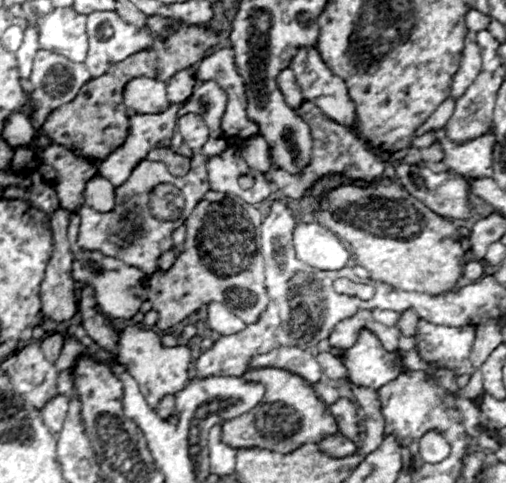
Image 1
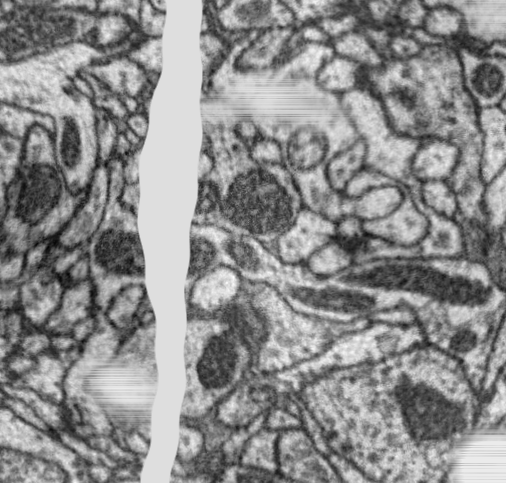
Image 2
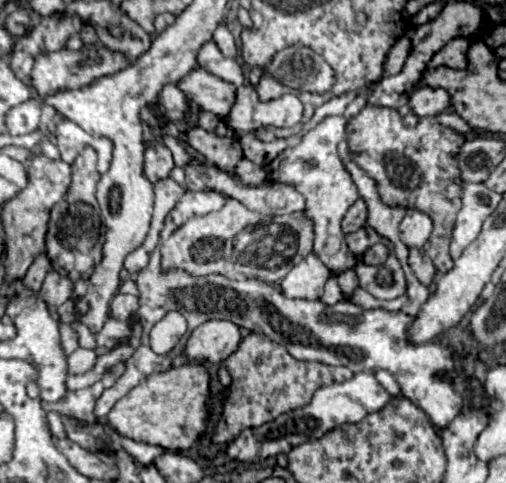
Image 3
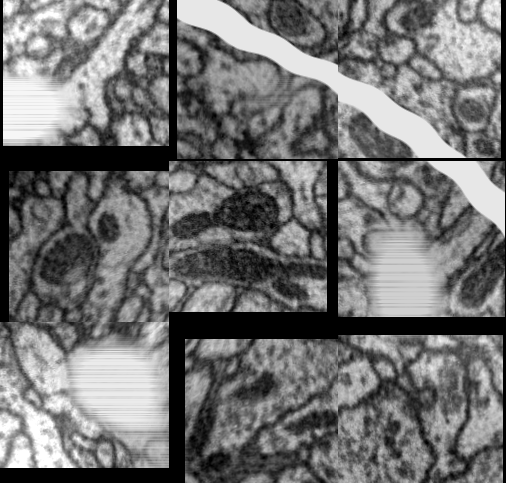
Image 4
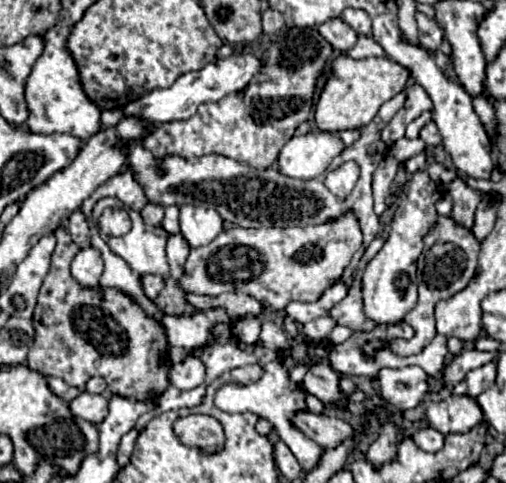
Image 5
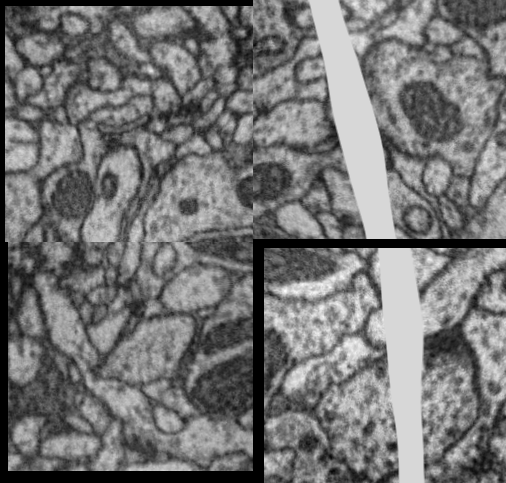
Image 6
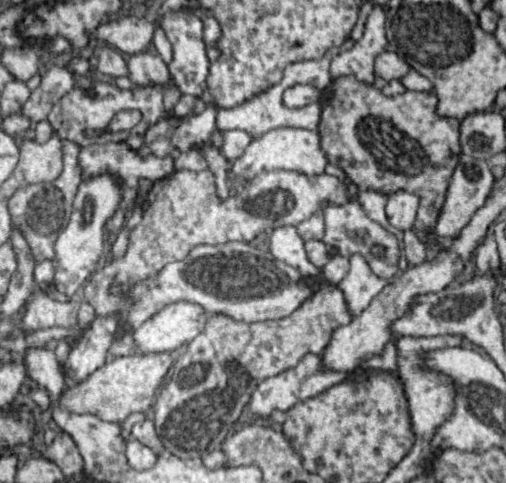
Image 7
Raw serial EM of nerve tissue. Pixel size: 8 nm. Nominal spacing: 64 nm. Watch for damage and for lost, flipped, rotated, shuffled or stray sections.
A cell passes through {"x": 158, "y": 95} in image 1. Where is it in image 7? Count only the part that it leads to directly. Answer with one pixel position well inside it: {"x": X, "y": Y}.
{"x": 402, "y": 206}

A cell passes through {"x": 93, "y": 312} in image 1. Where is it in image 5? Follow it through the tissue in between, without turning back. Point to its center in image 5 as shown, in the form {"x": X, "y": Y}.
{"x": 327, "y": 430}

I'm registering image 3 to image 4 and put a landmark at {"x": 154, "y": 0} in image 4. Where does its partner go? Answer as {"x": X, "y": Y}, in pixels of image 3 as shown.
{"x": 189, "y": 39}

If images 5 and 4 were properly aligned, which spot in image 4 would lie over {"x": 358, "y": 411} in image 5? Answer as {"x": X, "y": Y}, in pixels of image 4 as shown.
{"x": 116, "y": 66}

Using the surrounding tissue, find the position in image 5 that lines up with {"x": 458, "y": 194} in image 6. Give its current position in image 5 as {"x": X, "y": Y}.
{"x": 67, "y": 246}

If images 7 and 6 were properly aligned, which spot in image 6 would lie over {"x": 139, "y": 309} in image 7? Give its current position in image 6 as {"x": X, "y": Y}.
{"x": 154, "y": 275}

